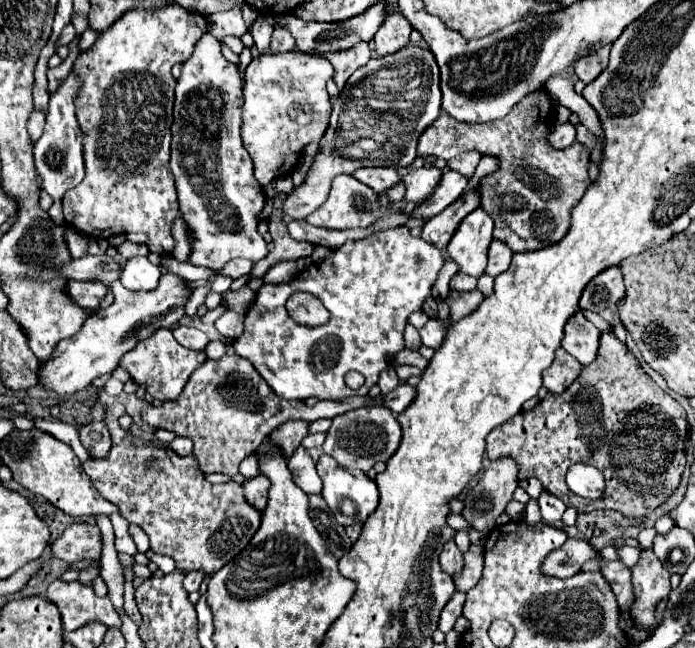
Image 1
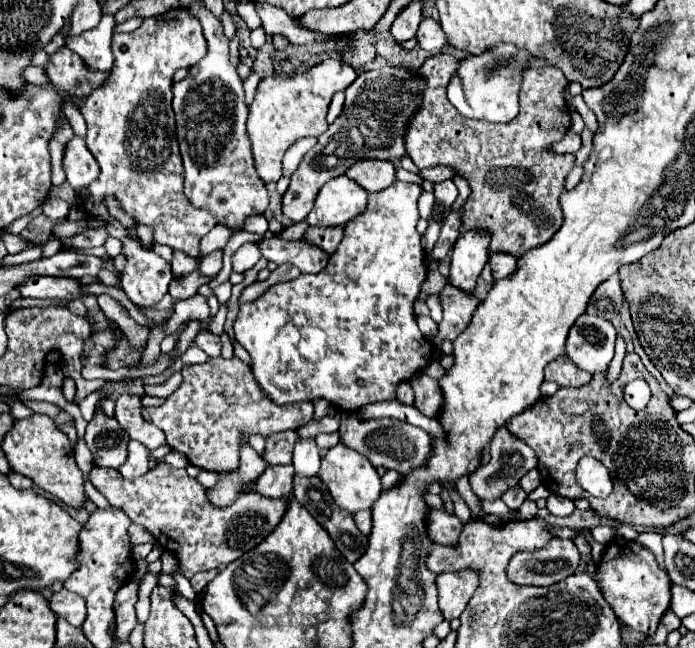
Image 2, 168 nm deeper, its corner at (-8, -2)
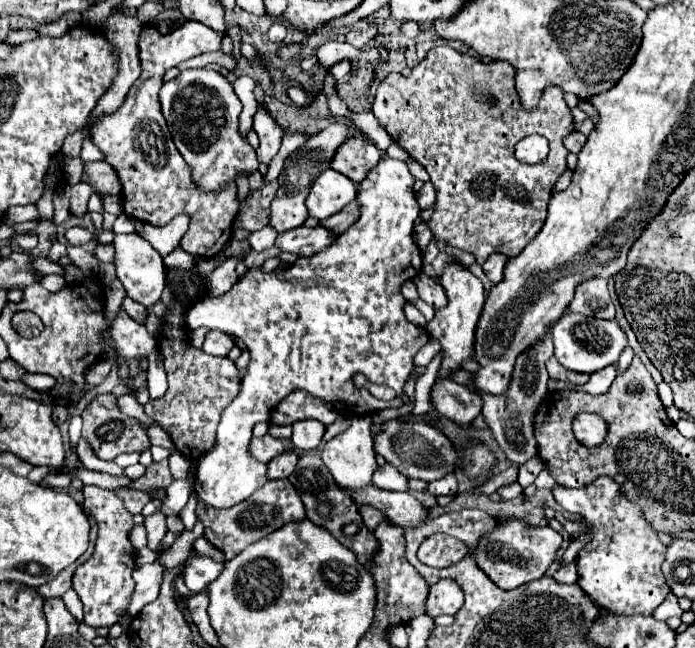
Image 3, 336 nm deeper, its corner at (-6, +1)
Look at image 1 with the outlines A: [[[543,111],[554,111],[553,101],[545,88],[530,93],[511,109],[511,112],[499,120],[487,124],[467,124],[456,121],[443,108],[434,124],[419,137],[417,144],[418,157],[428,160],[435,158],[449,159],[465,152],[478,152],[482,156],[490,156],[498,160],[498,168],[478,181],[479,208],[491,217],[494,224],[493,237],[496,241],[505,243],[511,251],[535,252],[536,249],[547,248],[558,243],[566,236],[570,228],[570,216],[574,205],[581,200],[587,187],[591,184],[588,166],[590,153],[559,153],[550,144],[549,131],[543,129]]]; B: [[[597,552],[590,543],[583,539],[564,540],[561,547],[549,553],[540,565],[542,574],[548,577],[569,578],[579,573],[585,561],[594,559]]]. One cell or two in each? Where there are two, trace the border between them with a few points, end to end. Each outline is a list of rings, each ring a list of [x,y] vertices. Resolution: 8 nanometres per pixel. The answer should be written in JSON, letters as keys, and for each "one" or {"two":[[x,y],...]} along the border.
{"A":"one","B":"one"}

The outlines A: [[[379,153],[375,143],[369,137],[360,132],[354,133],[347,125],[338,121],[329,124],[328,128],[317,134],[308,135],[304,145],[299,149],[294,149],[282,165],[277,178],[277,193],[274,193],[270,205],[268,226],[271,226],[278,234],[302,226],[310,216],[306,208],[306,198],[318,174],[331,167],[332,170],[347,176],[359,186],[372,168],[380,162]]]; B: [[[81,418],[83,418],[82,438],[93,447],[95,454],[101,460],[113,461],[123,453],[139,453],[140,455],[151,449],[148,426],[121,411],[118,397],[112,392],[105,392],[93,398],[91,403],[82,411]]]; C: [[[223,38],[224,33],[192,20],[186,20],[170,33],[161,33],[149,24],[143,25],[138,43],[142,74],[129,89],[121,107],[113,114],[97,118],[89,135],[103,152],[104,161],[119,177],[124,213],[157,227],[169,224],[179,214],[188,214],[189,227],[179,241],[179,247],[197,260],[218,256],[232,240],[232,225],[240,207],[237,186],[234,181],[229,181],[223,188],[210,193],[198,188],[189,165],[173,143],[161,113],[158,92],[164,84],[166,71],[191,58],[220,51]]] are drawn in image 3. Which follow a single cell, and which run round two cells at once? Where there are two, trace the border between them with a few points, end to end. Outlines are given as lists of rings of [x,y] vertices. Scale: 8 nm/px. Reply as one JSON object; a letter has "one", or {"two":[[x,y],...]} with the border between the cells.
{"A":{"two":[[354,133],[333,153],[329,161],[330,166]]},"B":"one","C":"one"}

